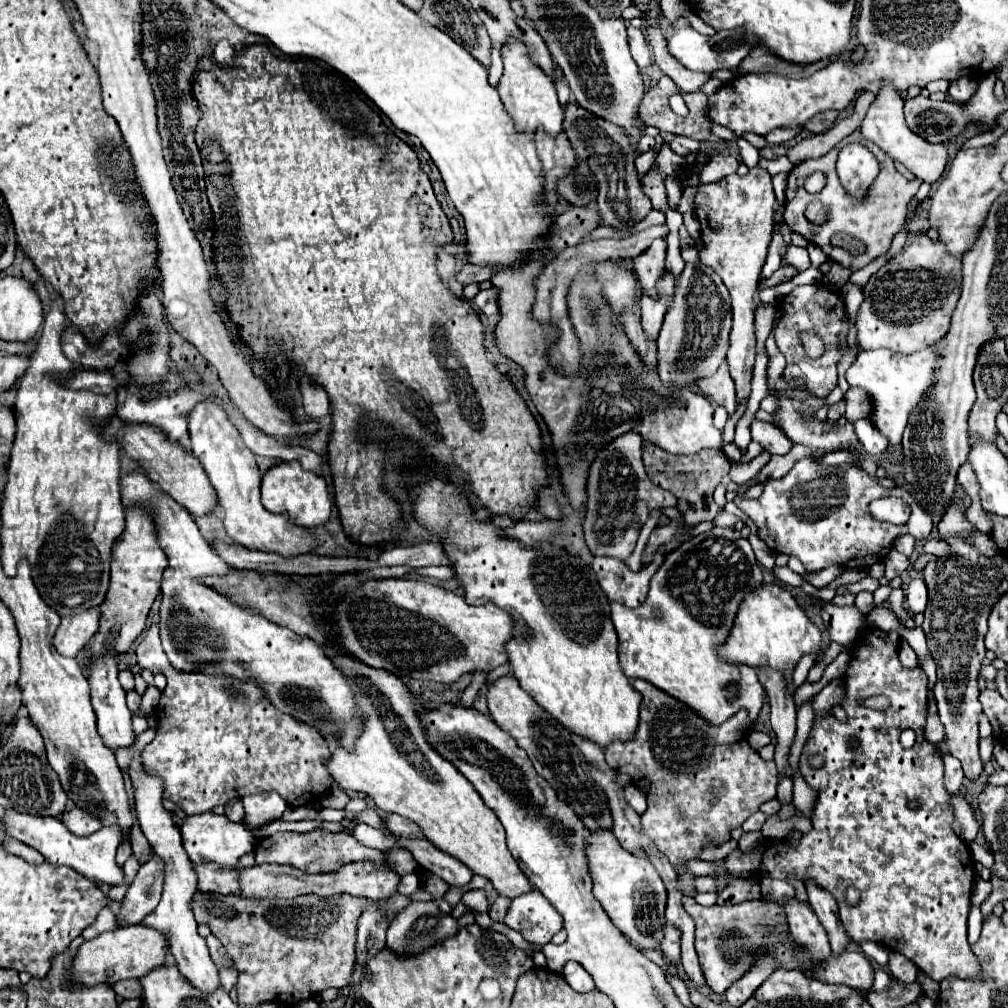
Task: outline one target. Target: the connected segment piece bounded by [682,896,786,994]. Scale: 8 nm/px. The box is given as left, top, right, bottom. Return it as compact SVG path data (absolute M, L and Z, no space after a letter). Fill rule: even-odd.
M682 898L684 910L696 922L696 954L700 958L700 966L706 978L706 984L716 992L724 994L734 980L738 980L744 972L748 972L750 964L756 964L760 958L764 942L770 938L764 932L764 920L782 922L786 916L778 904L764 902L764 900L750 900L734 906L710 906L704 908L694 902L694 898Z

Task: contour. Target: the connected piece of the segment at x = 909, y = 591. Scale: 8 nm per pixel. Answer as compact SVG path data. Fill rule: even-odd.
M916 578L908 584L906 588L906 604L908 604L908 610L912 614L918 614L918 612L924 612L926 608L926 600L928 600L928 594L926 594L926 584L924 580Z

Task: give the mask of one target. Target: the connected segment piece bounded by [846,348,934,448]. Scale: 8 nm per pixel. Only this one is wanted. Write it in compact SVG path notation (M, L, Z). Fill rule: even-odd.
M932 348L914 352L910 356L892 350L866 350L858 354L856 362L846 372L846 380L850 386L864 388L870 394L874 406L870 420L890 440L894 448L900 446L908 414L918 404L918 400L926 396L926 390L932 384L932 364L934 364Z

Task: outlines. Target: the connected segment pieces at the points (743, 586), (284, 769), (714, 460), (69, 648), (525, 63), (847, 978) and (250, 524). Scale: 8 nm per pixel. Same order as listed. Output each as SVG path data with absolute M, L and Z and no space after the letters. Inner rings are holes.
M714 526L684 542L666 556L640 608L626 608L612 602L622 672L632 680L642 678L676 700L682 700L714 726L724 724L738 710L746 710L748 722L744 728L750 730L762 710L764 688L754 668L722 660L718 646L728 638L744 594L760 584L762 568L754 558L750 542L736 538L732 528ZM656 612L660 612L660 618L656 618Z
M158 616L146 632L144 640L136 648L138 664L152 674L162 672L168 678L164 696L160 698L154 716L158 722L156 738L142 750L142 760L148 772L156 774L164 782L164 798L172 800L186 814L202 814L218 804L226 804L234 798L244 798L256 792L278 792L288 806L310 806L332 786L332 776L326 770L326 762L332 752L328 742L314 732L308 724L302 724L276 708L266 700L264 692L254 682L240 682L230 676L208 676L176 672L160 644Z
M646 444L642 448L642 460L650 480L678 498L678 510L682 512L688 526L696 526L698 522L716 518L718 506L712 500L712 494L714 494L714 488L722 482L722 478L730 472L730 462L722 450L706 448L692 456L678 456L678 454L664 452L654 444Z
M92 608L78 616L66 616L62 618L60 628L56 630L52 644L62 656L78 656L84 646L90 642L90 638L98 632L100 622L100 610Z
M506 40L500 48L500 54L504 60L504 76L498 84L498 92L508 114L514 118L516 128L524 134L534 134L538 126L544 126L546 134L560 134L564 110L558 102L552 78L538 64L534 64L526 44L520 40Z
M842 952L840 956L832 954L824 968L818 970L816 978L830 984L846 984L850 988L870 992L874 984L874 968L864 954Z
M212 400L200 402L194 412L188 416L188 430L192 438L192 452L202 462L210 484L218 494L218 502L224 510L224 526L228 536L250 548L260 552L272 552L280 556L300 556L312 554L316 550L316 540L306 528L298 528L286 514L272 514L260 502L260 470L256 464L256 456L244 446L238 430L228 420L226 412L220 404Z

